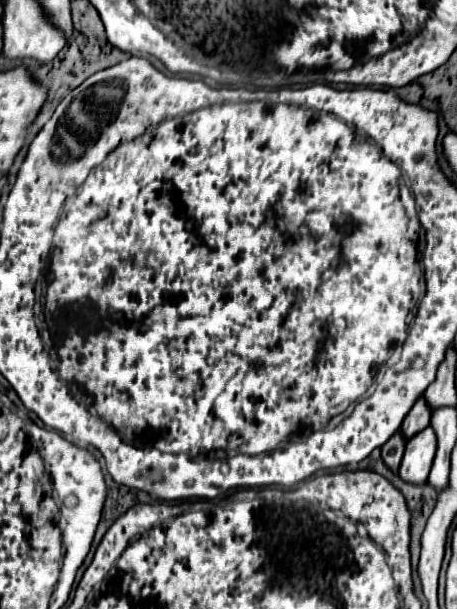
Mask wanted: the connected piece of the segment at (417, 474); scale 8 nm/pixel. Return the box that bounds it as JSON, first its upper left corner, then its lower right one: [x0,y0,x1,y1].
[399,427,437,483]

